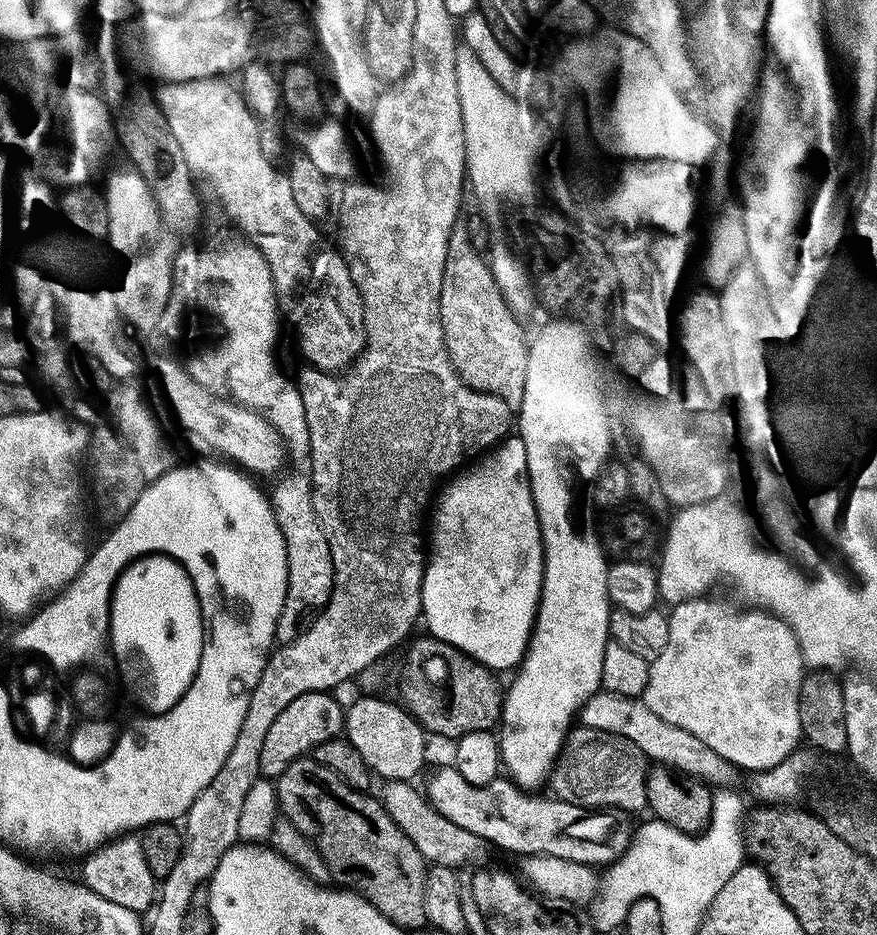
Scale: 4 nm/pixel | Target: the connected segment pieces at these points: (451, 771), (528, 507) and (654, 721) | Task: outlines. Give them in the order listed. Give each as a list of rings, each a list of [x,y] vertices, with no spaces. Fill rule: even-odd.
[[[454,766],[438,769],[429,778],[426,789],[426,797],[438,814],[456,823],[462,830],[478,835],[483,842],[497,844],[508,852],[517,852],[520,858],[554,855],[572,862],[607,866],[613,864],[631,844],[634,823],[629,813],[592,810],[581,814],[577,805],[547,795],[536,795],[540,794],[533,794],[508,778],[497,778],[489,784],[471,784]]]
[[[512,434],[501,440],[487,454],[481,455],[475,462],[469,463],[463,470],[457,471],[439,489],[438,495],[435,497],[434,511],[430,516],[430,547],[426,552],[424,577],[422,578],[422,606],[420,610],[423,623],[428,623],[427,631],[437,640],[446,642],[466,656],[471,656],[473,660],[477,660],[487,668],[493,670],[501,670],[500,668],[515,669],[523,660],[524,651],[528,648],[528,640],[532,636],[532,626],[536,622],[536,606],[540,602],[540,587],[543,581],[544,543],[540,541],[540,520],[536,516],[536,507],[532,501],[532,487],[528,484],[526,446],[520,435]]]
[[[603,690],[595,692],[581,706],[578,720],[583,727],[618,734],[620,737],[634,742],[649,761],[678,769],[687,776],[698,777],[710,786],[731,787],[733,785],[731,783],[740,775],[735,765],[722,758],[716,751],[710,750],[698,738],[695,738],[694,734],[682,730],[681,727],[672,726],[660,715],[654,714],[654,710],[650,710],[650,706],[646,706],[643,698],[619,696]]]

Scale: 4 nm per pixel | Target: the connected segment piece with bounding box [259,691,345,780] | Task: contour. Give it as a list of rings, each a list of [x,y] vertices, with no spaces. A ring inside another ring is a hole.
[[[331,691],[307,692],[294,698],[294,702],[290,702],[290,706],[286,706],[286,710],[274,718],[259,755],[259,770],[265,779],[276,779],[290,762],[343,733],[345,709],[342,704],[340,708],[339,702],[332,696],[335,695]]]

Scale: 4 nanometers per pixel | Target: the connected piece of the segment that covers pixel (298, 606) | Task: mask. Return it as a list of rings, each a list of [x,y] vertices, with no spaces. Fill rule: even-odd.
[[[307,471],[294,472],[282,479],[270,492],[270,503],[274,518],[284,535],[288,559],[286,598],[276,623],[275,639],[277,645],[283,646],[298,639],[316,619],[320,609],[326,606],[332,593],[334,566],[324,527],[314,510],[311,475]]]

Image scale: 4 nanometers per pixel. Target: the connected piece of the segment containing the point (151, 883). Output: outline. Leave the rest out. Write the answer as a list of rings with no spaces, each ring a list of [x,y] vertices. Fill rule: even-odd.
[[[139,835],[117,836],[87,853],[83,860],[82,883],[90,890],[94,890],[95,894],[100,894],[102,898],[108,898],[111,902],[129,907],[130,910],[139,913],[153,907],[158,896],[158,878],[150,870],[146,862],[146,854],[142,854],[142,842]]]

